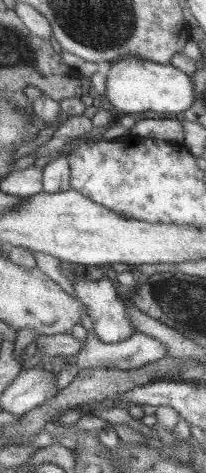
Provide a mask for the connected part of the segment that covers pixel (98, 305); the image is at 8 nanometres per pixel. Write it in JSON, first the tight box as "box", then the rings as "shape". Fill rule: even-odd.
{"box":[72,276,133,344],"shape":[[[105,276],[96,281],[72,281],[75,298],[86,307],[93,324],[93,334],[104,344],[113,344],[128,339],[133,327],[125,313],[123,293],[115,282]]]}

